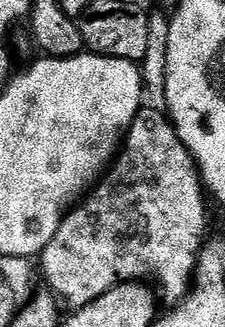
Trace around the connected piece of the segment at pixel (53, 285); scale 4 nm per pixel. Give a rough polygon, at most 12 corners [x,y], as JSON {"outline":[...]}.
{"outline":[[137,114],[39,255],[72,308],[183,302],[209,237],[196,159]]}

